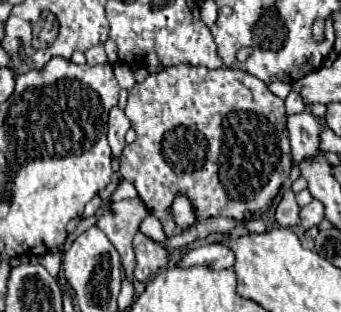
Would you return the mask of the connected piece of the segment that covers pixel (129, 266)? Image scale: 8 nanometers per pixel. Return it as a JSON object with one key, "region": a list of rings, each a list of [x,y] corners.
{"region":[[[139,197],[125,199],[111,203],[111,207],[99,217],[97,227],[109,237],[115,249],[121,255],[121,265],[125,269],[125,277],[133,283],[133,269],[135,269],[135,253],[131,247],[133,235],[139,231],[141,221],[147,217],[147,207],[141,203]]]}

